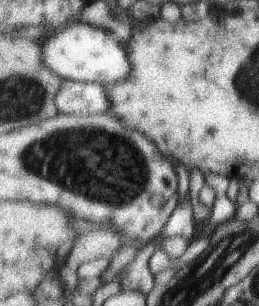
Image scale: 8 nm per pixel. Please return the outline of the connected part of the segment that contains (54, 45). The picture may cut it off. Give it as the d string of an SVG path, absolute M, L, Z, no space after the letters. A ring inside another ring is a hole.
M74 22L42 41L44 63L64 80L108 85L129 78L133 70L127 47L111 32L91 23Z

